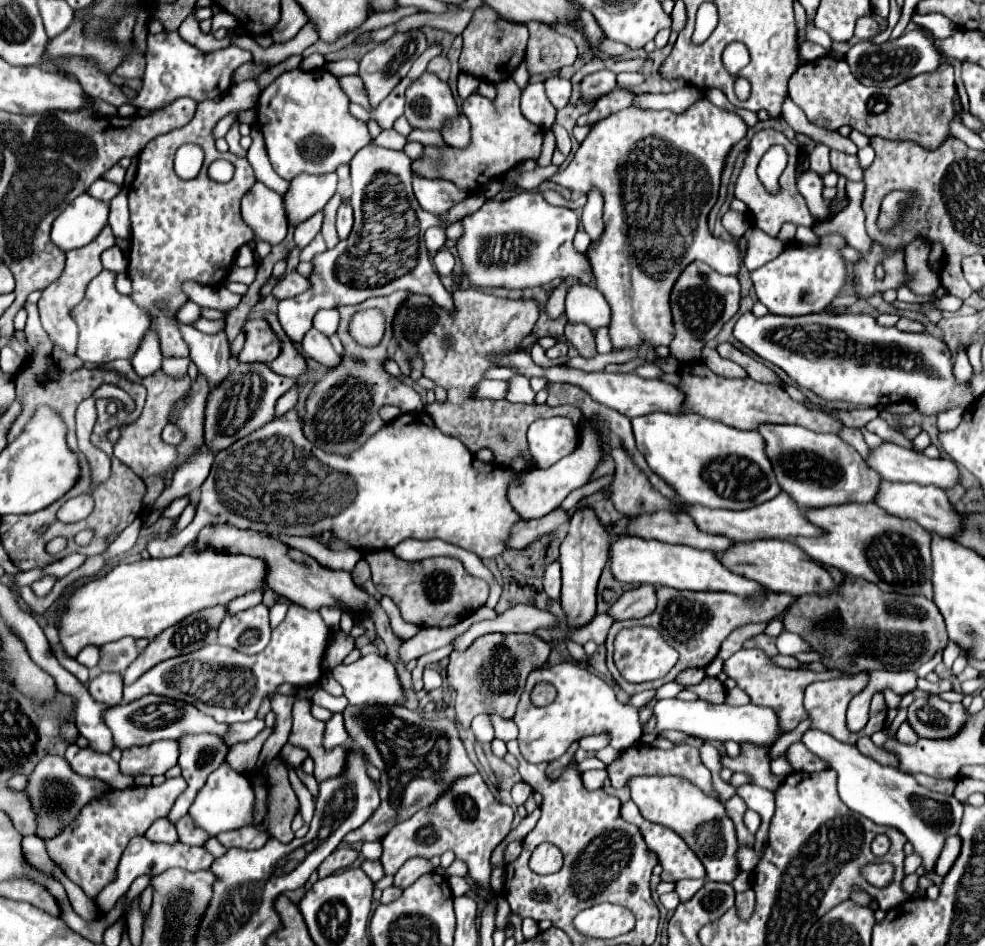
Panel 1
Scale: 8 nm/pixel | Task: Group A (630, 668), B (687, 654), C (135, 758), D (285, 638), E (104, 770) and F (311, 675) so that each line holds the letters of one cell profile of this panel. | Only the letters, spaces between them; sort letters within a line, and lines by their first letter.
A
B
C
D F
E

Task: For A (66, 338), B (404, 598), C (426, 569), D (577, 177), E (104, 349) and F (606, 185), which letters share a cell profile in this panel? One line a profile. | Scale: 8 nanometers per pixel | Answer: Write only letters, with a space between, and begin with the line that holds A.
A
B C
D F
E

